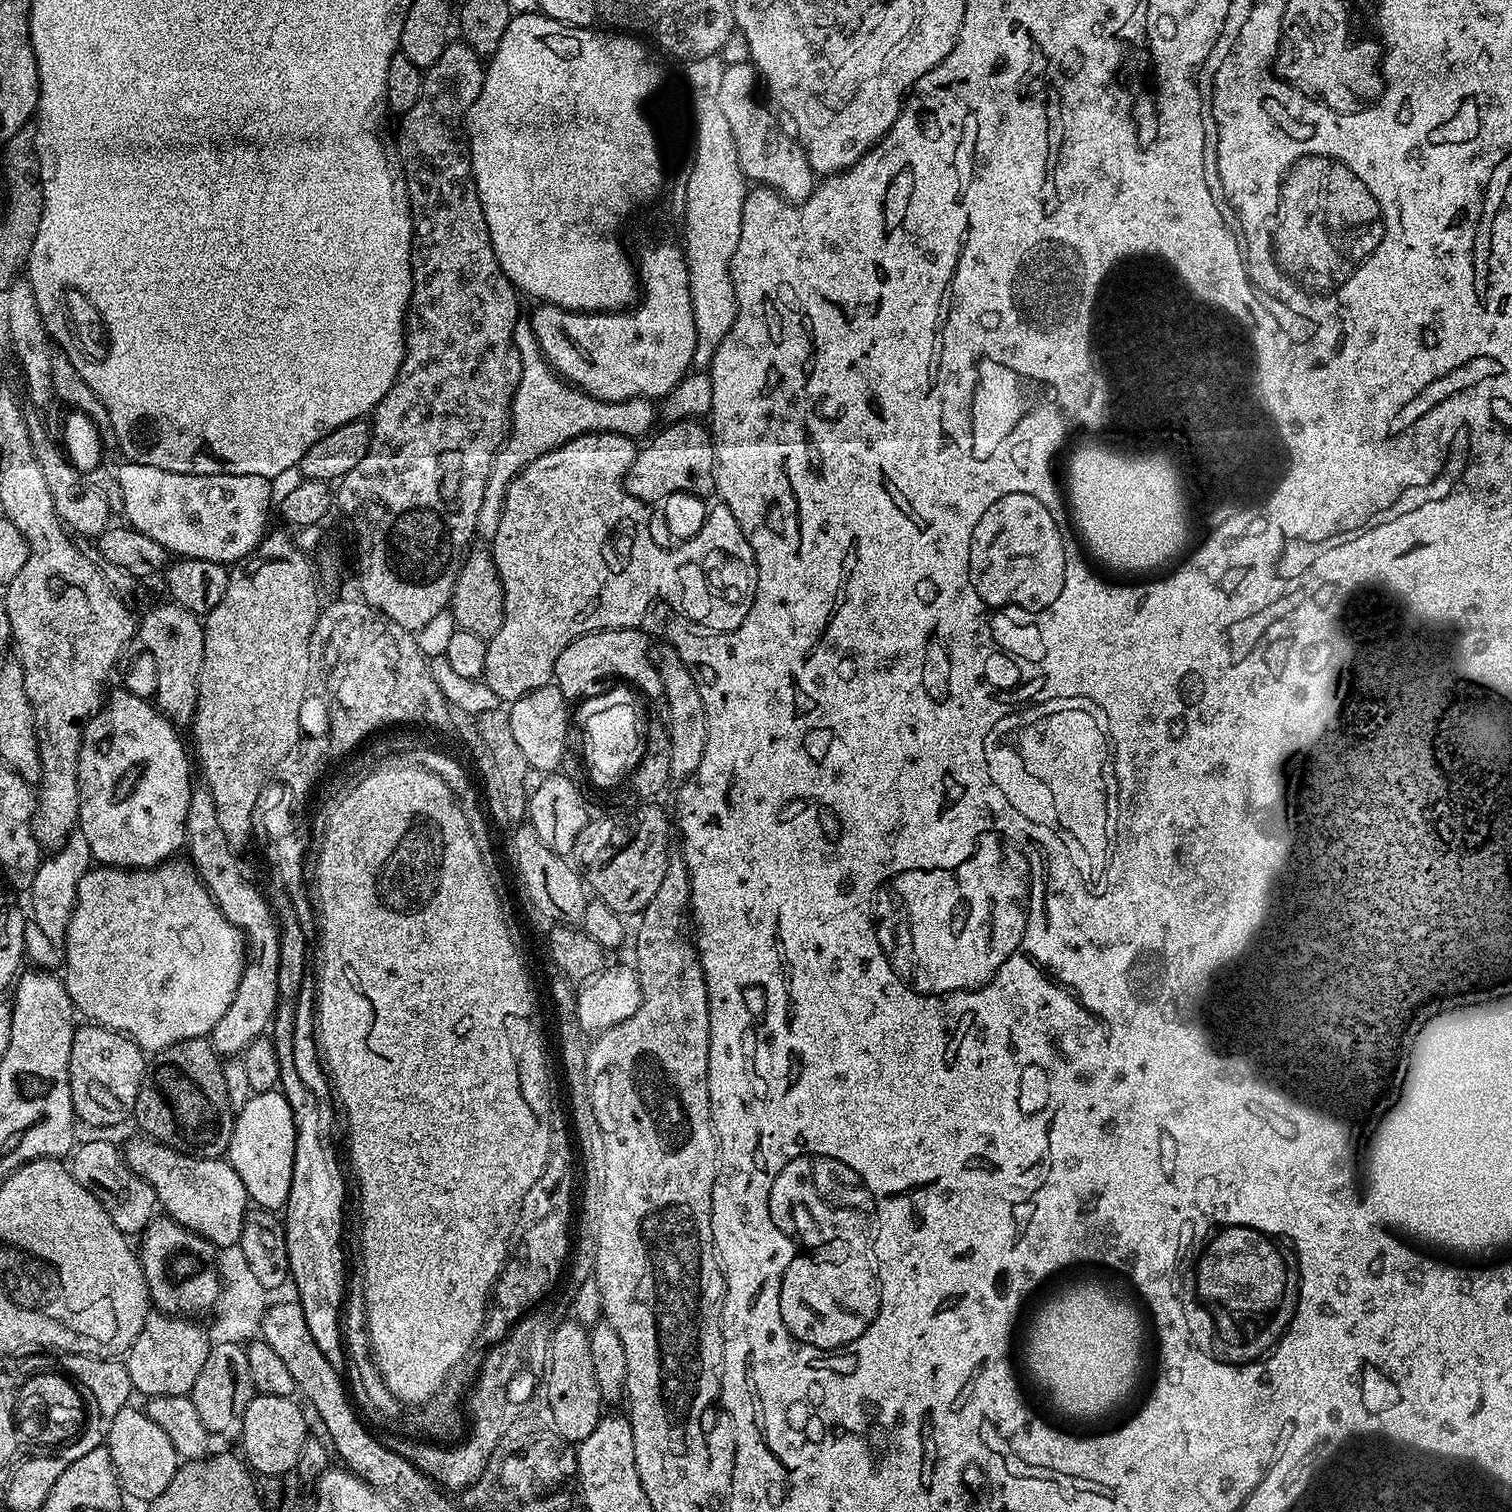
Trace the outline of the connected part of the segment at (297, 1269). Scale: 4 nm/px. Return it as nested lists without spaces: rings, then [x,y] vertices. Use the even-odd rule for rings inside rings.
[[[302,1140],[296,1142],[302,1146],[295,1150],[294,1170],[292,1171],[290,1194],[284,1207],[284,1241],[287,1242],[288,1271],[292,1286],[295,1286],[298,1294],[297,1301],[302,1306],[306,1316],[306,1326],[318,1345],[318,1350],[325,1355],[326,1360],[338,1373],[343,1373],[346,1368],[346,1352],[340,1319],[344,1306],[344,1259],[346,1250],[342,1239],[342,1224],[344,1222],[344,1194],[346,1188],[340,1170],[338,1152],[328,1152],[331,1143],[322,1146],[318,1140]]]

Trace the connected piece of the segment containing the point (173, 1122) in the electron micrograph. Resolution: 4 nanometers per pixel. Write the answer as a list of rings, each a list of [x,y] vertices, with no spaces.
[[[207,1039],[183,1040],[151,1057],[138,1090],[134,1120],[140,1123],[144,1131],[141,1133],[145,1137],[167,1144],[179,1152],[209,1158],[220,1158],[227,1153],[232,1137],[234,1109],[230,1106],[230,1098],[226,1098],[226,1078],[221,1057]]]

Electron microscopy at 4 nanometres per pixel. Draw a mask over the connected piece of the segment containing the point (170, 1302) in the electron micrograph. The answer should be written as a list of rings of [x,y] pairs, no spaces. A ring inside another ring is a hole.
[[[160,1214],[144,1227],[138,1240],[138,1255],[151,1303],[159,1311],[196,1318],[199,1312],[211,1313],[215,1309],[221,1289],[218,1252],[206,1238]]]

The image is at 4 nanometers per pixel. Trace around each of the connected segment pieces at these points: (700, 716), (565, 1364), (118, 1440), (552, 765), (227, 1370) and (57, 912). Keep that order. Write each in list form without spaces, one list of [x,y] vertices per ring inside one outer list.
[[[661,642],[657,648],[655,645],[651,649],[651,653],[660,680],[664,683],[663,699],[668,700],[666,727],[670,734],[670,774],[673,781],[683,782],[696,773],[702,762],[702,754],[706,754],[706,710],[688,665],[680,657],[680,649],[673,644]]]
[[[564,1318],[564,1328],[557,1332],[557,1339],[546,1345],[548,1351],[548,1393],[546,1399],[555,1408],[554,1426],[564,1440],[573,1446],[594,1434],[602,1415],[602,1401],[598,1378],[594,1378],[594,1358],[590,1358],[589,1329],[575,1318]]]
[[[135,1406],[118,1410],[114,1414],[114,1422],[106,1425],[108,1440],[106,1447],[113,1460],[120,1490],[125,1497],[133,1496],[136,1500],[150,1502],[170,1486],[170,1478],[174,1478],[178,1467],[178,1457],[170,1438],[148,1417],[147,1411],[140,1412]]]
[[[555,683],[530,690],[522,698],[511,701],[507,709],[510,727],[529,768],[552,774],[561,767],[568,748],[568,708],[570,701]]]
[[[236,1342],[212,1344],[206,1354],[206,1363],[198,1370],[198,1378],[194,1378],[190,1395],[194,1410],[198,1410],[198,1418],[202,1418],[202,1426],[206,1426],[209,1434],[224,1432],[232,1423],[233,1427],[254,1395],[245,1345]]]
[[[77,826],[68,835],[63,846],[49,856],[52,857],[41,861],[34,882],[29,888],[28,898],[32,906],[32,922],[41,927],[42,934],[46,935],[50,942],[60,946],[64,943],[69,918],[76,904],[77,884],[92,866],[92,851],[86,836]]]

